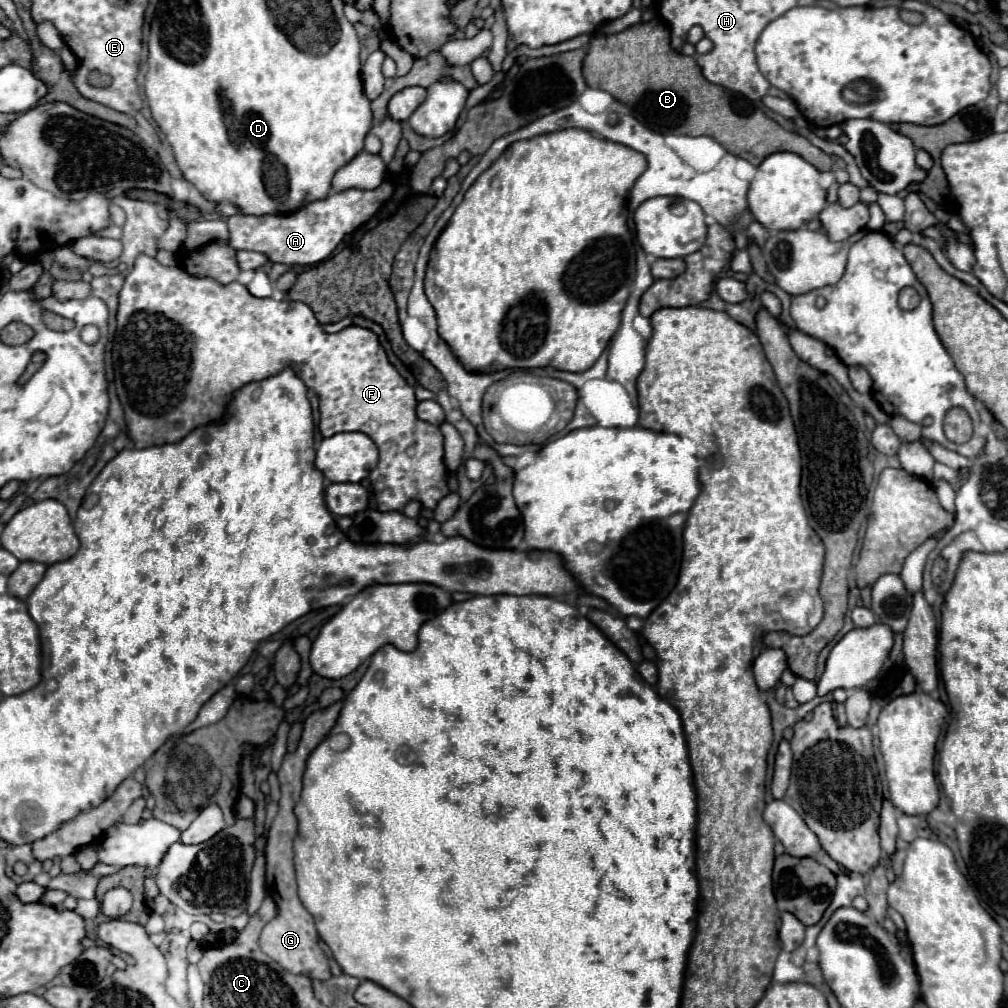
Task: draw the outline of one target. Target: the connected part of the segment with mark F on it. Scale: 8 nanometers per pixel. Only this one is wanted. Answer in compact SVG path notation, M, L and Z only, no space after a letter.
M140 254L134 262L132 272L126 276L124 280L124 288L122 288L122 300L118 304L118 330L116 330L116 338L114 338L114 348L112 348L112 358L114 358L114 372L116 372L116 392L118 398L124 406L124 414L126 414L126 424L128 424L128 434L134 440L134 444L138 448L148 448L148 446L158 446L164 442L180 442L184 436L188 436L194 428L198 426L206 426L212 422L218 422L224 418L224 414L228 412L226 408L230 406L234 392L240 390L242 386L250 384L250 382L258 382L258 380L266 380L270 376L280 374L286 368L292 368L294 374L306 384L306 388L312 388L320 400L320 434L324 438L334 436L338 432L362 432L368 438L374 440L374 444L378 446L380 452L380 460L378 466L370 472L370 484L374 488L374 496L376 496L376 504L380 512L400 512L408 502L418 500L424 508L434 510L436 504L440 502L440 498L450 494L448 488L448 468L444 464L444 436L440 432L438 426L426 424L422 420L418 420L416 416L416 398L414 398L414 388L406 384L406 380L396 372L396 368L388 362L386 352L382 350L382 346L378 344L378 338L374 332L360 328L360 326L348 326L336 334L326 334L314 312L310 310L310 306L306 306L304 302L292 302L292 300L282 300L276 302L272 298L256 298L252 296L246 286L242 286L240 282L230 282L230 284L220 284L212 278L192 278L186 270L174 266L162 266L160 262L156 262L156 258L150 258L146 254Z

